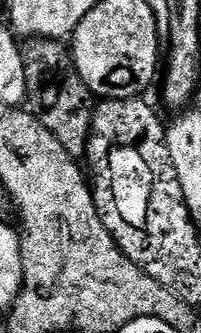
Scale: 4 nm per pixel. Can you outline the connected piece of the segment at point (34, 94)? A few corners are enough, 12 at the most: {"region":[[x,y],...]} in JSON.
{"region":[[58,39],[25,42],[29,108],[70,157],[88,153],[96,105]]}

